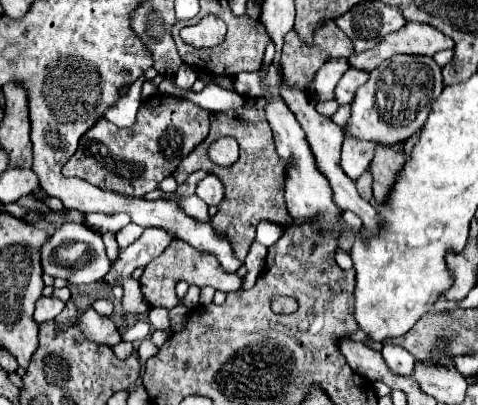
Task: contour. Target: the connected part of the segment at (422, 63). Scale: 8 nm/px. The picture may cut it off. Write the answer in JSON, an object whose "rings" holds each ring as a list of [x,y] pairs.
{"rings":[[[398,54],[372,70],[370,80],[358,88],[352,102],[352,116],[344,128],[346,136],[356,136],[376,144],[404,142],[414,132],[418,132],[418,128],[422,128],[442,88],[442,68],[434,62],[434,58]]]}

